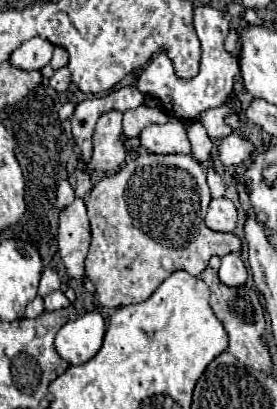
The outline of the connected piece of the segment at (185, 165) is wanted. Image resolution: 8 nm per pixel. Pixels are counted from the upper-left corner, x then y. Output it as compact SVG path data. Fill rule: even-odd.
M139 154L123 164L123 168L115 174L99 180L85 196L91 222L91 246L85 258L85 272L95 284L95 298L105 308L139 304L147 300L169 274L187 270L189 274L199 276L213 254L223 258L229 252L239 252L243 246L239 236L231 232L213 232L205 226L205 210L209 200L211 196L205 182L205 170L193 156L185 154Z

